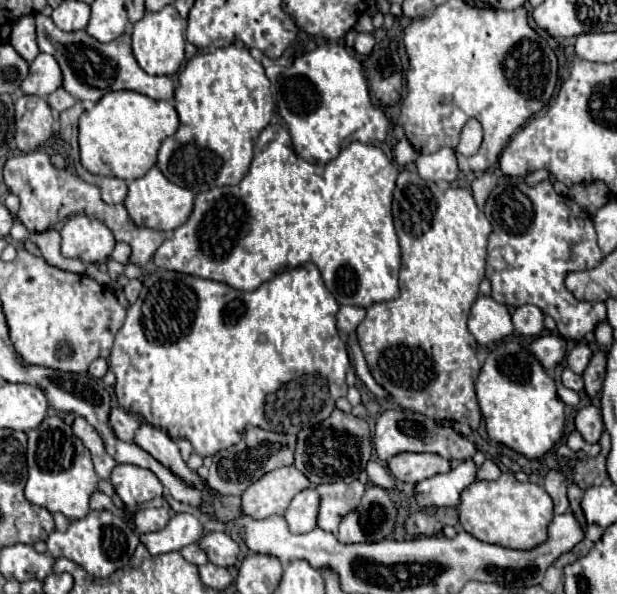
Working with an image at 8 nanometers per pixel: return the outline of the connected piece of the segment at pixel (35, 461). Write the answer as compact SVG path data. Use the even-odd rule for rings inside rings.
M57 415L43 419L37 429L27 433L27 467L29 477L25 485L25 497L51 513L65 513L69 519L83 519L89 513L89 497L97 491L97 475L91 463L87 447L73 435L71 427Z

